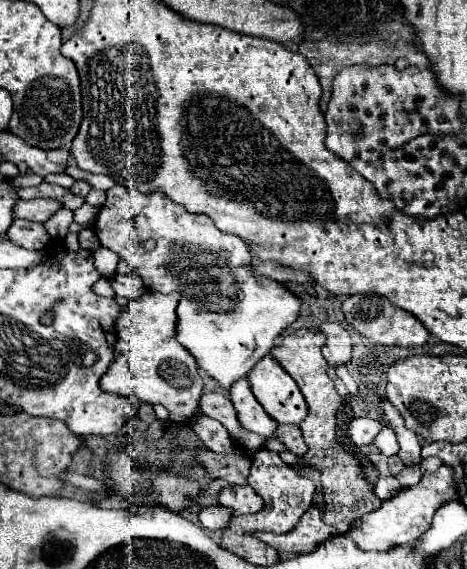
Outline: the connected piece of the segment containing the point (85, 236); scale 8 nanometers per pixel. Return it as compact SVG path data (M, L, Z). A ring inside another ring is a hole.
M85 228L79 232L79 244L85 250L97 250L99 248L99 238L93 228Z

